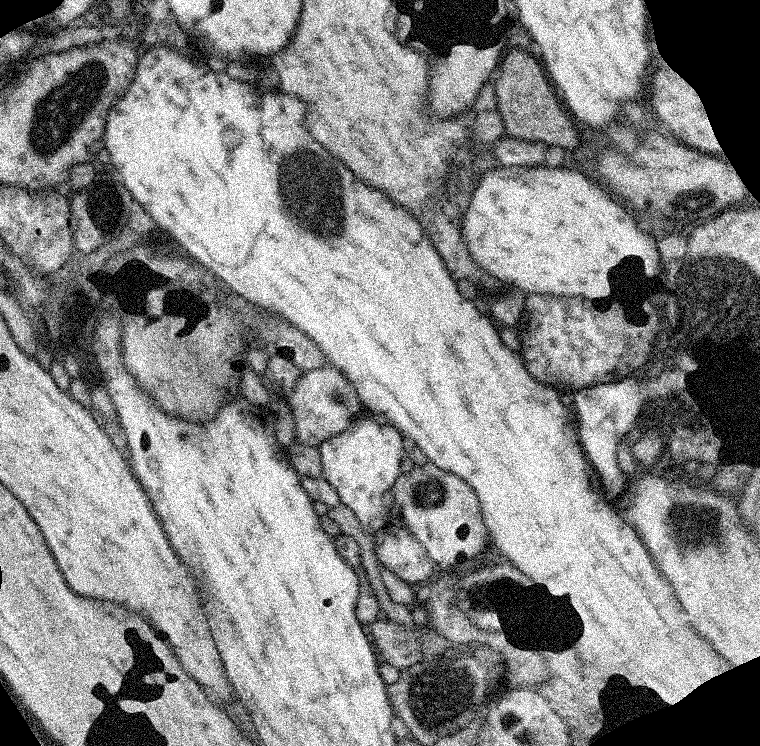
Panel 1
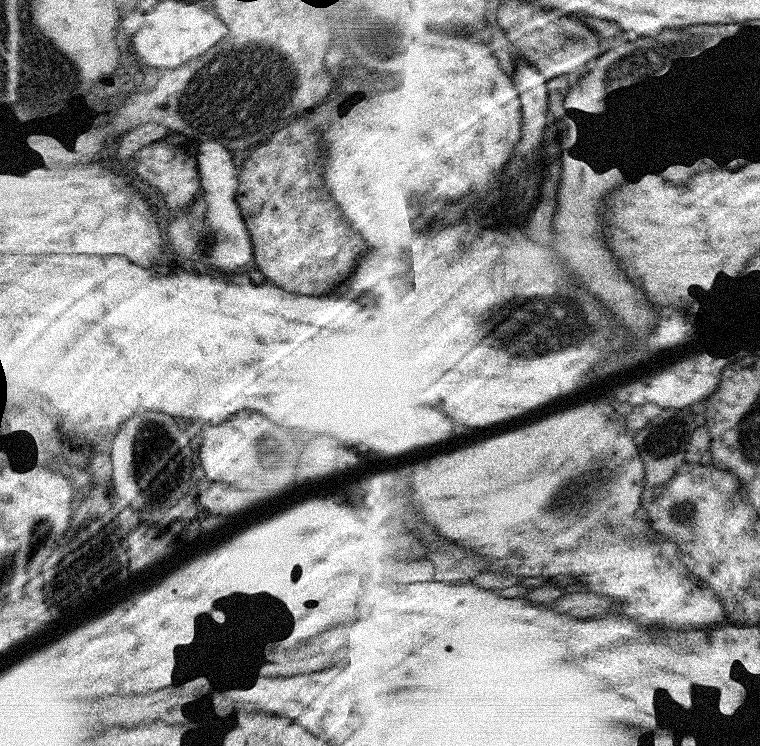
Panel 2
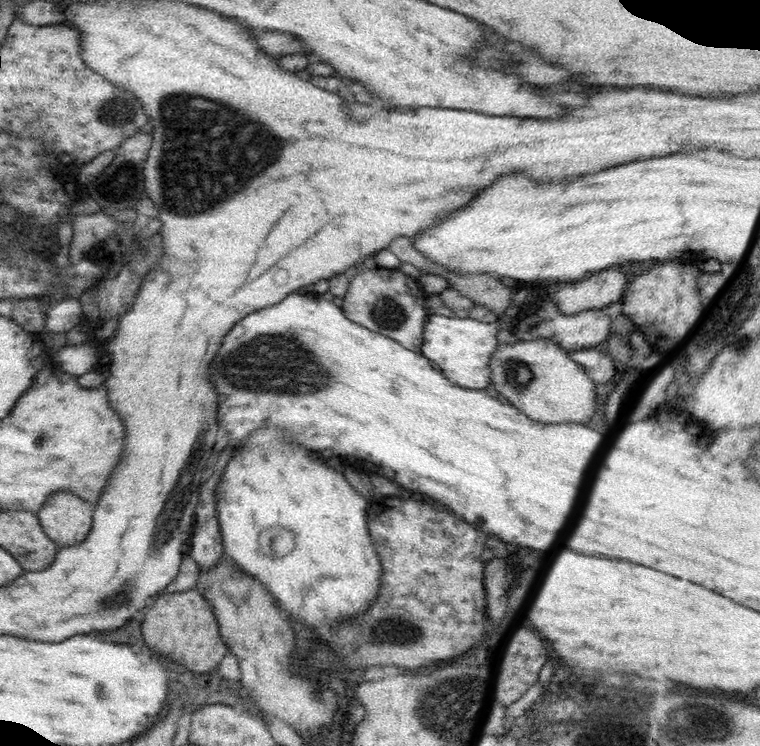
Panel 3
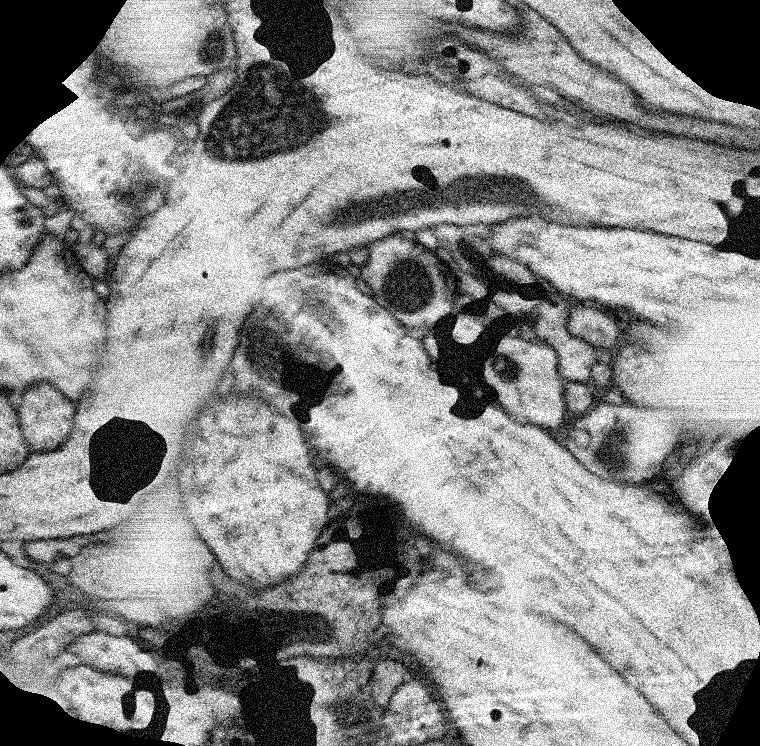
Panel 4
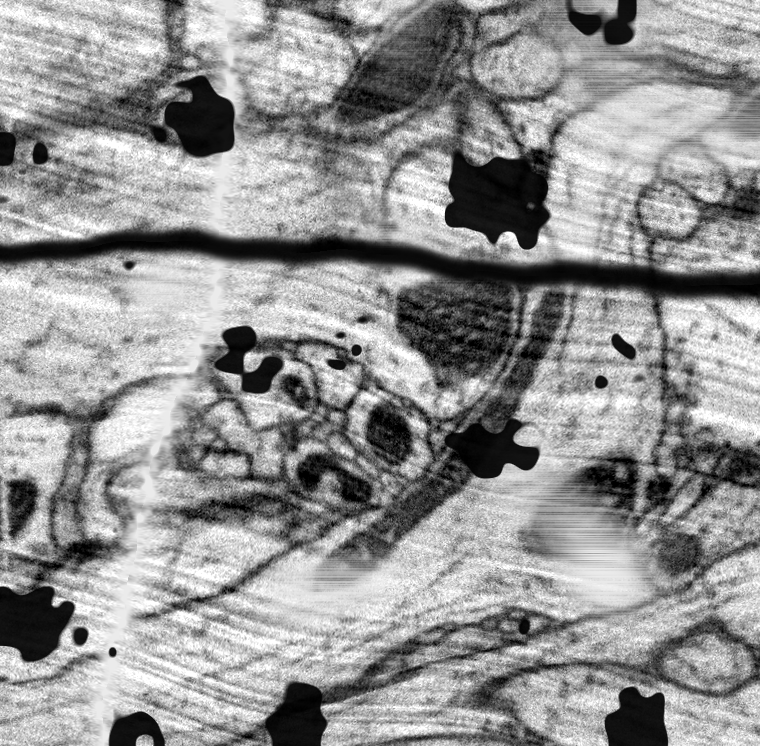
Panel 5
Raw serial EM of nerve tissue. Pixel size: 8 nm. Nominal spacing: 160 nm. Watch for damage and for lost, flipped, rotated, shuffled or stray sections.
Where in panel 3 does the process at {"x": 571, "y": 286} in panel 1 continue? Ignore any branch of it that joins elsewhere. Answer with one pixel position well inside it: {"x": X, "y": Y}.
{"x": 326, "y": 567}

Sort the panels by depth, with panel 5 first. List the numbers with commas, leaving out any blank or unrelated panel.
5, 4, 3, 2, 1

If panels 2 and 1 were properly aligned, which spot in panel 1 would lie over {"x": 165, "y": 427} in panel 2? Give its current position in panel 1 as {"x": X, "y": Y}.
{"x": 499, "y": 573}

